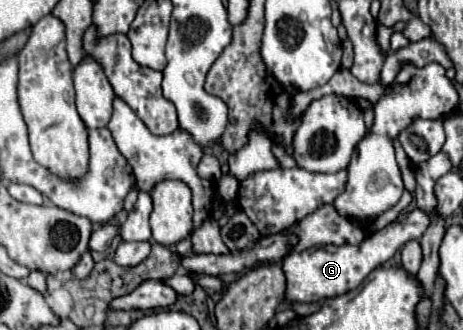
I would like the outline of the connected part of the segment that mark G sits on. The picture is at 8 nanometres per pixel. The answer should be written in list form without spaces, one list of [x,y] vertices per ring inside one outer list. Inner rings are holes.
[[[415,209],[411,213],[401,213],[397,221],[389,223],[385,229],[369,235],[361,245],[345,245],[337,249],[327,247],[311,247],[305,251],[293,251],[283,259],[283,271],[287,277],[287,299],[289,301],[321,301],[325,297],[343,295],[343,291],[355,289],[375,267],[389,261],[399,247],[403,247],[409,239],[419,239],[427,229],[427,215]]]

